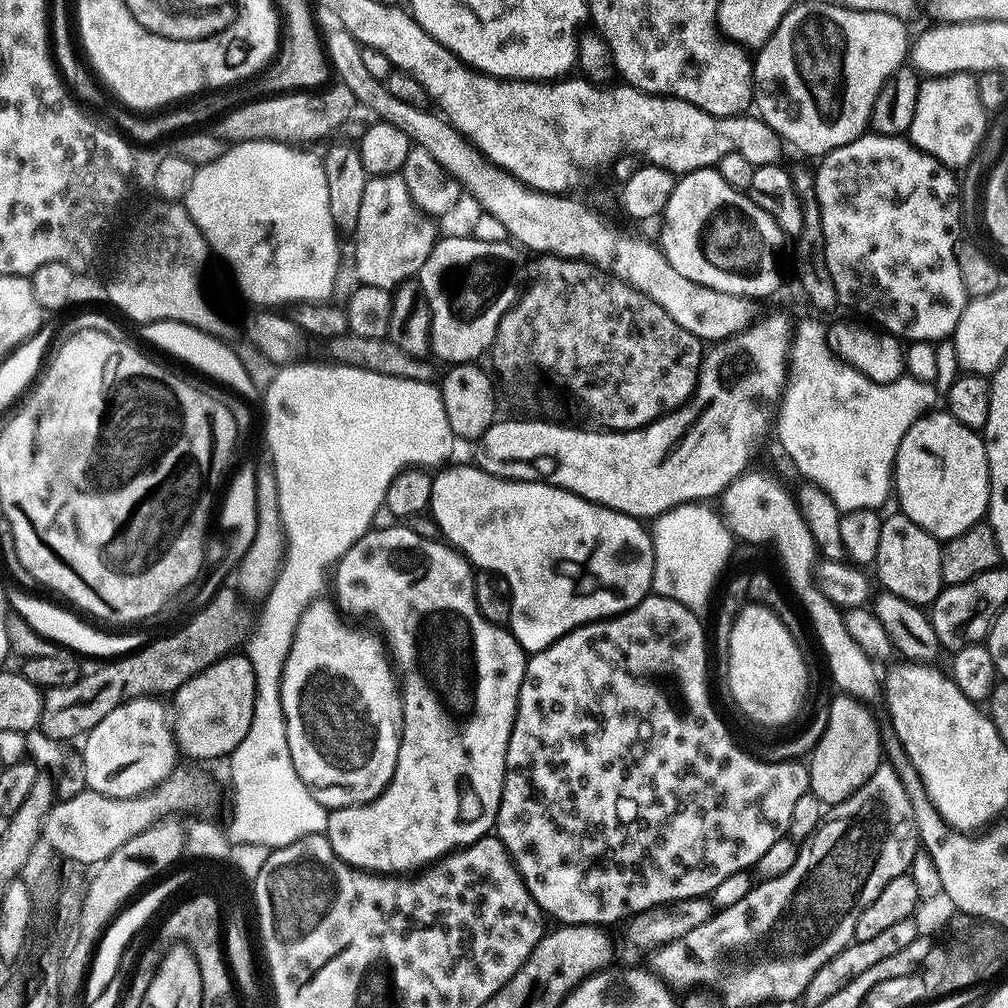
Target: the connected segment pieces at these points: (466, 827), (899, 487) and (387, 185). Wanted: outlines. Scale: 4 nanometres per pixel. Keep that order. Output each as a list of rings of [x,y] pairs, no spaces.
[[[396,526],[400,528],[373,527],[334,565],[334,584],[336,580],[336,596],[334,603],[341,613],[352,616],[372,616],[374,623],[380,627],[379,635],[386,645],[386,651],[398,673],[400,702],[403,719],[400,721],[400,745],[398,758],[392,780],[378,798],[368,804],[359,804],[353,808],[337,808],[328,813],[328,831],[326,833],[330,846],[342,862],[351,868],[371,874],[416,874],[428,868],[430,864],[468,844],[489,835],[496,827],[496,815],[502,798],[502,786],[506,774],[506,750],[510,742],[510,734],[514,726],[514,718],[518,710],[518,694],[522,690],[522,678],[528,665],[524,648],[507,627],[491,624],[478,610],[474,598],[474,569],[465,556],[457,549],[441,542],[439,539],[427,540],[419,536],[412,526]]]
[[[932,410],[927,415],[923,415],[919,420],[914,422],[898,446],[894,471],[894,496],[900,499],[899,511],[905,516],[909,516],[918,526],[922,526],[922,530],[926,530],[931,536],[943,542],[954,538],[958,534],[962,534],[966,530],[970,530],[974,525],[981,523],[985,519],[988,511],[988,459],[986,458],[986,450],[984,449],[984,437],[975,428],[967,428],[962,422],[958,422],[958,418],[954,418],[952,413],[947,410]]]
[[[403,175],[373,176],[362,194],[362,207],[358,209],[358,222],[354,229],[356,235],[356,276],[360,284],[369,284],[389,290],[396,290],[404,284],[403,280],[415,277],[430,258],[432,248],[438,239],[438,224],[427,212],[421,210],[412,200],[412,195]]]

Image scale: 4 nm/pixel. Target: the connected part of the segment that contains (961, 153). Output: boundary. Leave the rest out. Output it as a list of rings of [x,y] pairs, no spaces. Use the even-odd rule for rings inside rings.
[[[955,72],[949,76],[929,76],[921,79],[918,90],[918,106],[914,106],[914,122],[910,122],[906,133],[918,150],[930,154],[938,162],[953,170],[964,170],[975,158],[984,135],[989,128],[990,116],[982,106],[982,98],[978,98],[977,77],[970,72]]]

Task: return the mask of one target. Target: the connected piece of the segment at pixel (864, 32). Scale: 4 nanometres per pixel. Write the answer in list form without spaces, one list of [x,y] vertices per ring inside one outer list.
[[[828,2],[828,4],[797,3],[782,18],[778,30],[774,30],[772,37],[755,53],[754,67],[752,69],[755,111],[758,113],[760,119],[767,122],[780,135],[780,139],[785,145],[791,146],[793,144],[798,151],[805,152],[808,156],[822,158],[827,152],[832,152],[838,146],[846,146],[850,142],[854,142],[858,137],[865,135],[872,118],[874,102],[878,98],[882,86],[899,68],[905,67],[906,61],[909,59],[910,35],[908,36],[908,26],[905,21],[899,20],[898,17],[891,16],[890,14],[846,10],[834,2]]]

